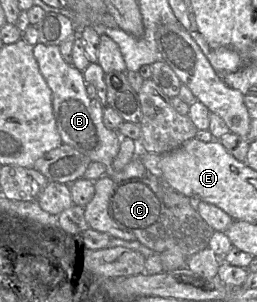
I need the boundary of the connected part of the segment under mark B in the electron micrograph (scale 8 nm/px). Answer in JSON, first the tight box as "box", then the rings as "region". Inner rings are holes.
{"box":[33,42,119,167],"region":[[[38,42],[33,47],[33,54],[40,73],[52,91],[53,114],[62,143],[78,150],[92,162],[100,162],[110,167],[119,152],[118,131],[108,129],[104,125],[104,107],[96,91],[95,95],[88,92],[83,72],[64,61],[59,46]]]}

